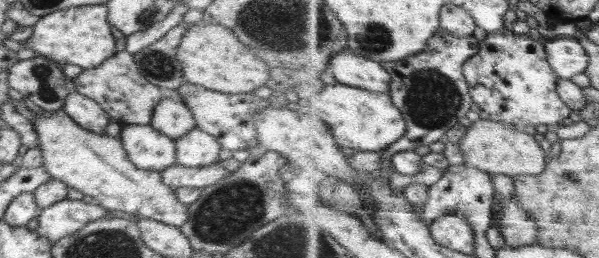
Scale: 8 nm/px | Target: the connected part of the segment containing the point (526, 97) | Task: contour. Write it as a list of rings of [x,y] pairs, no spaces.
[[[508,29],[489,33],[482,40],[480,53],[464,67],[464,74],[472,86],[474,102],[488,112],[495,122],[509,122],[517,128],[533,130],[539,124],[559,124],[573,112],[573,107],[561,98],[558,90],[561,77],[549,62],[547,44],[541,44],[531,35],[517,34]]]

